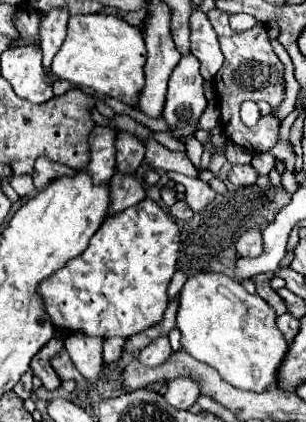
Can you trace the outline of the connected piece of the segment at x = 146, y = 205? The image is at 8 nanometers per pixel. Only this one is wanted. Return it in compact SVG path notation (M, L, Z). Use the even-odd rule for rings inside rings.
M145 199L137 207L107 217L89 247L43 281L39 293L57 329L127 339L161 321L177 257L179 227L157 203Z

